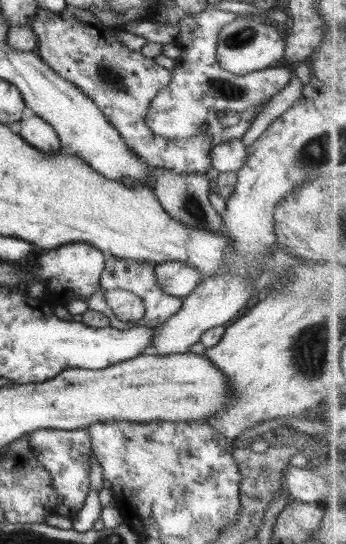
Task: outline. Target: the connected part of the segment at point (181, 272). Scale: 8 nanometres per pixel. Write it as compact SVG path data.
M180 261L156 264L154 275L164 293L182 298L190 295L203 279L198 269Z

